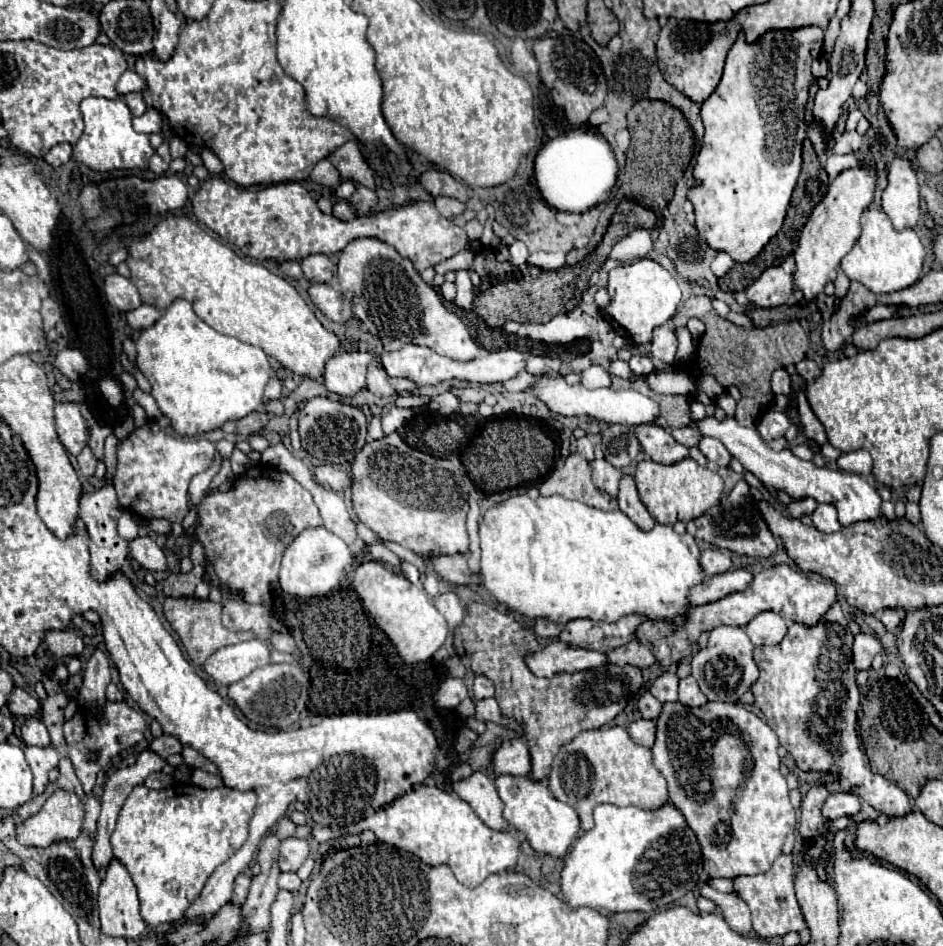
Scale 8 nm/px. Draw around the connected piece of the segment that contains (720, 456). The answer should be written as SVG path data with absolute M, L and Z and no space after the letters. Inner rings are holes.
M703 438L699 442L699 450L707 456L707 460L711 464L717 464L717 466L731 466L731 454L727 452L727 448L717 440L717 438Z

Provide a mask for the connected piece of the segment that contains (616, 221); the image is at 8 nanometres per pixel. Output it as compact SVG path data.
M621 200L621 204L617 206L617 212L613 214L611 226L603 236L603 242L587 258L607 258L613 244L625 238L631 230L653 228L655 222L657 222L657 216L653 210L643 208L633 200Z

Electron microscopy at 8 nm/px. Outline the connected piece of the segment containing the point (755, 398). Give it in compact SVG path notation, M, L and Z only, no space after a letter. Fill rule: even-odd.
M695 296L689 298L673 318L701 318L707 326L705 334L699 340L697 346L697 358L695 358L695 370L701 374L713 374L721 386L737 386L741 392L741 400L737 402L737 422L743 426L755 426L755 418L759 414L759 408L767 408L773 402L771 392L771 374L777 370L777 366L789 366L797 364L805 358L809 350L809 338L801 324L797 320L785 322L773 328L757 330L757 328L741 328L733 322L725 322L713 306L707 296ZM719 322L719 328L715 324ZM739 334L739 338L737 338ZM733 338L733 340L731 340Z

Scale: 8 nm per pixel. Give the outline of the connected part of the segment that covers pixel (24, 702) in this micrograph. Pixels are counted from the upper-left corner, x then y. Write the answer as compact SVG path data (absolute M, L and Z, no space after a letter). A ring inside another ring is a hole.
M15 688L11 694L9 694L9 702L7 702L7 708L13 716L37 716L39 712L39 702L29 696L23 688Z

